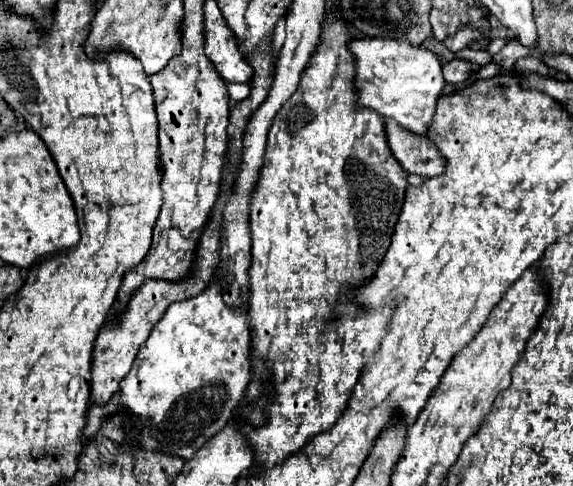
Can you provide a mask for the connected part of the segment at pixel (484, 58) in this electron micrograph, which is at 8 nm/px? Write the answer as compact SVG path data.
M463 48L455 54L455 58L465 58L465 60L471 60L471 64L479 64L479 66L485 66L489 60L491 60L491 54L489 52L481 52L481 50L471 50L471 48Z

